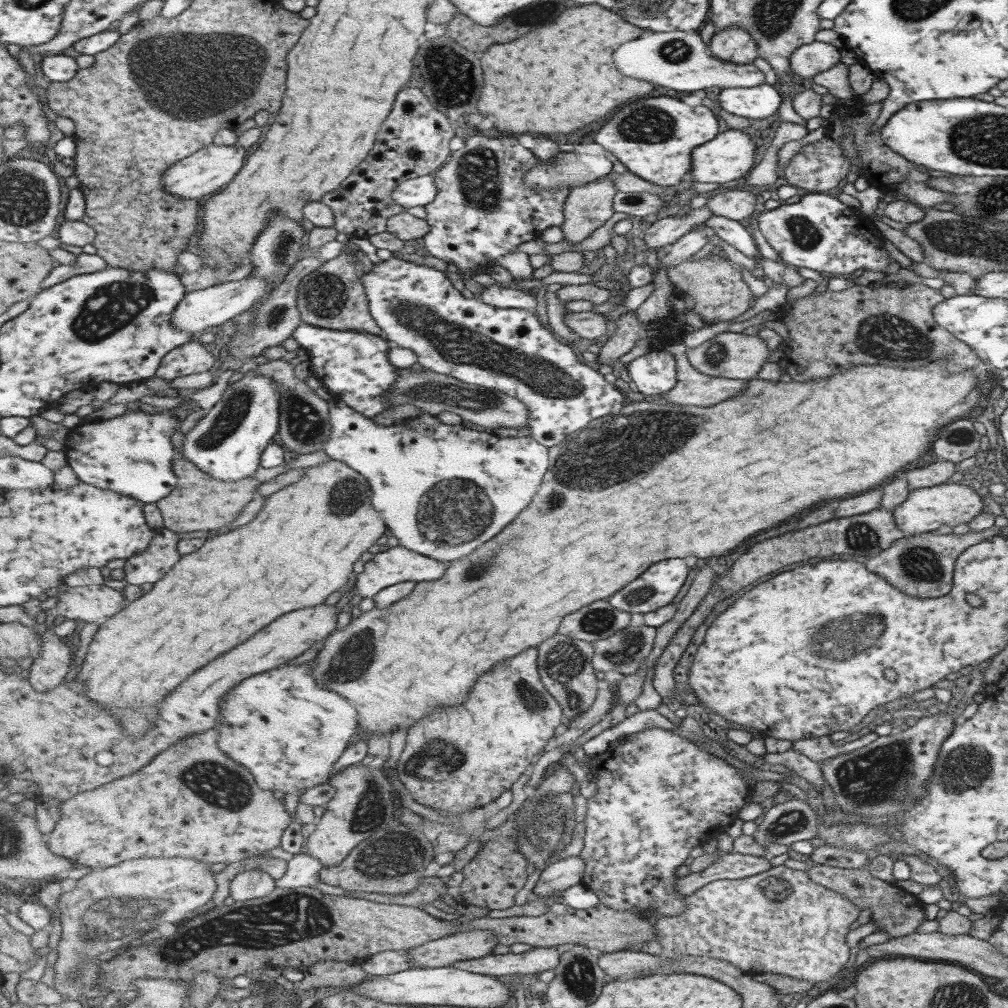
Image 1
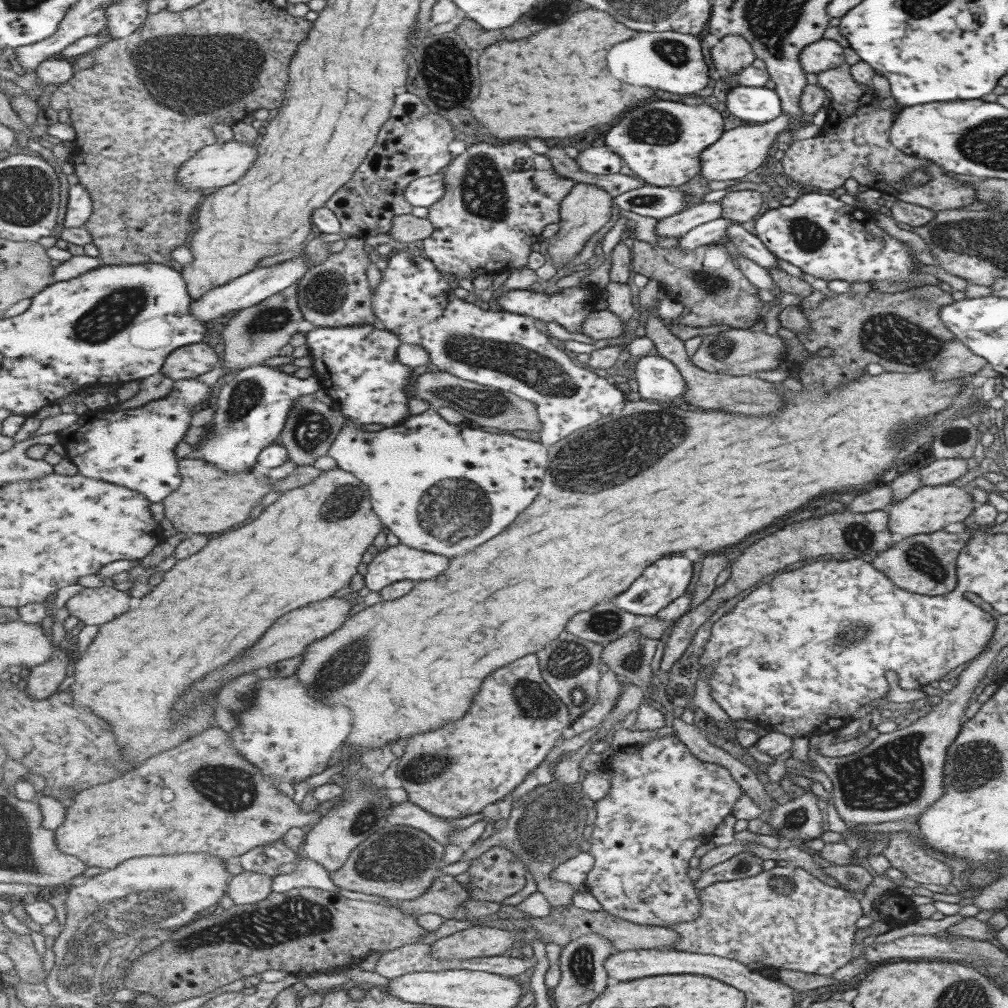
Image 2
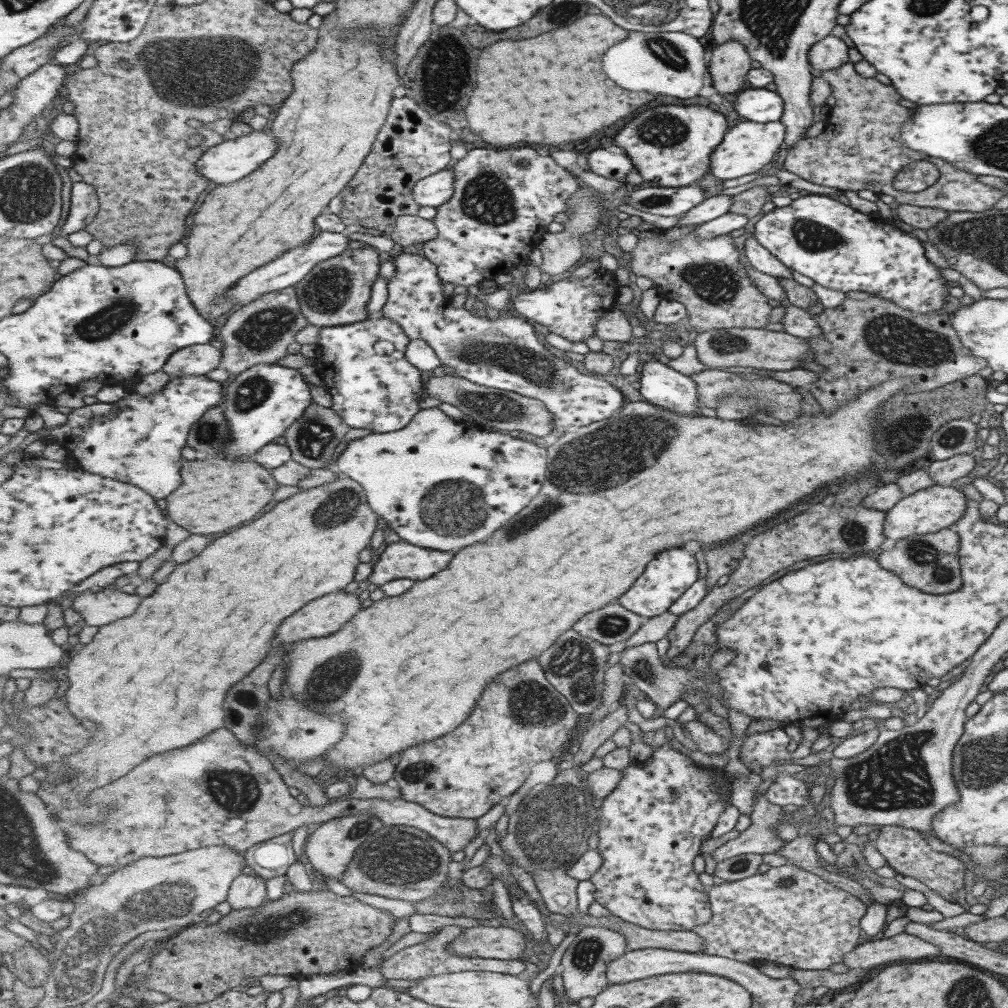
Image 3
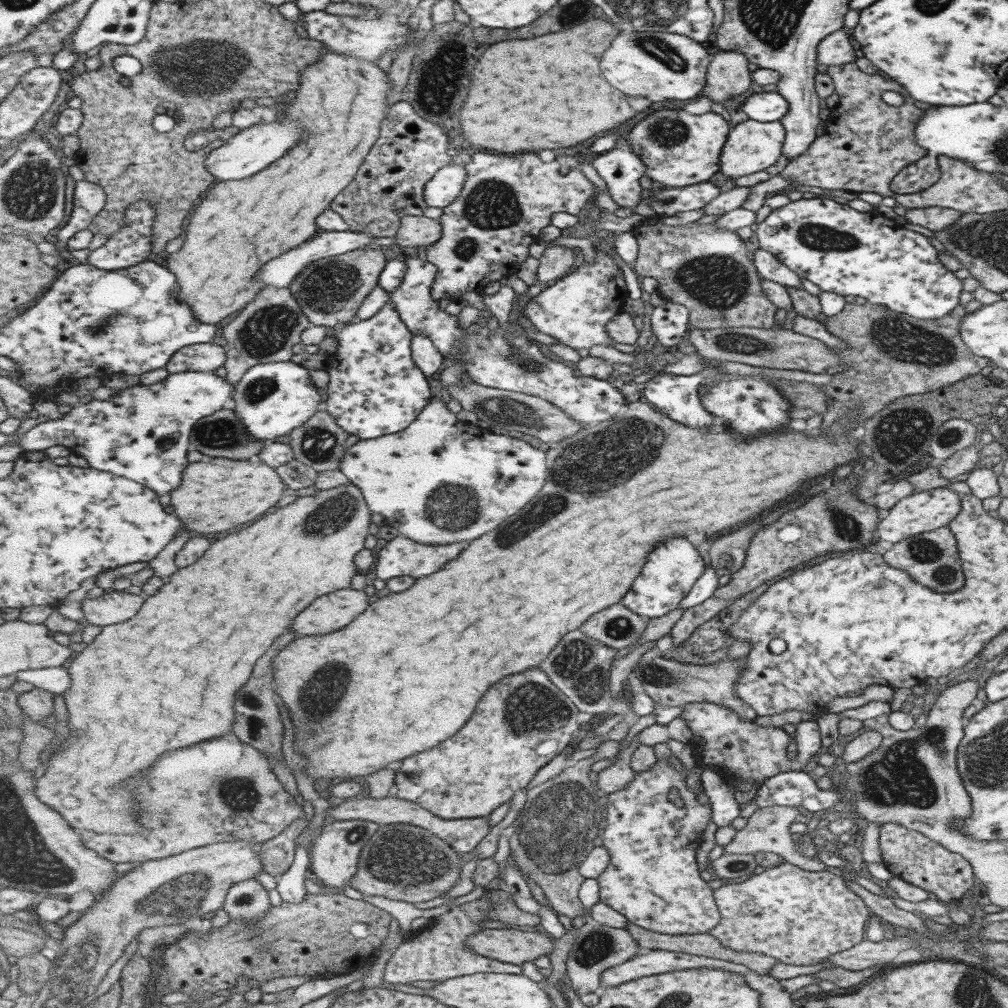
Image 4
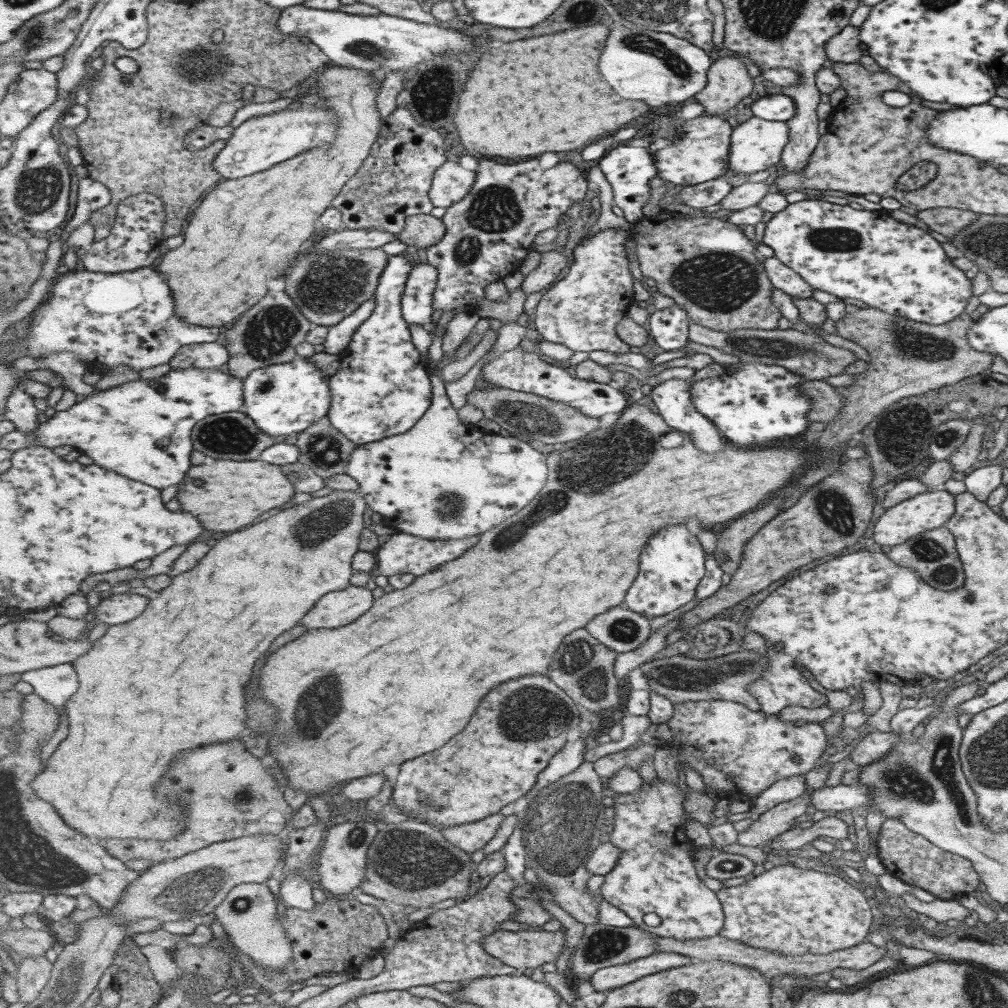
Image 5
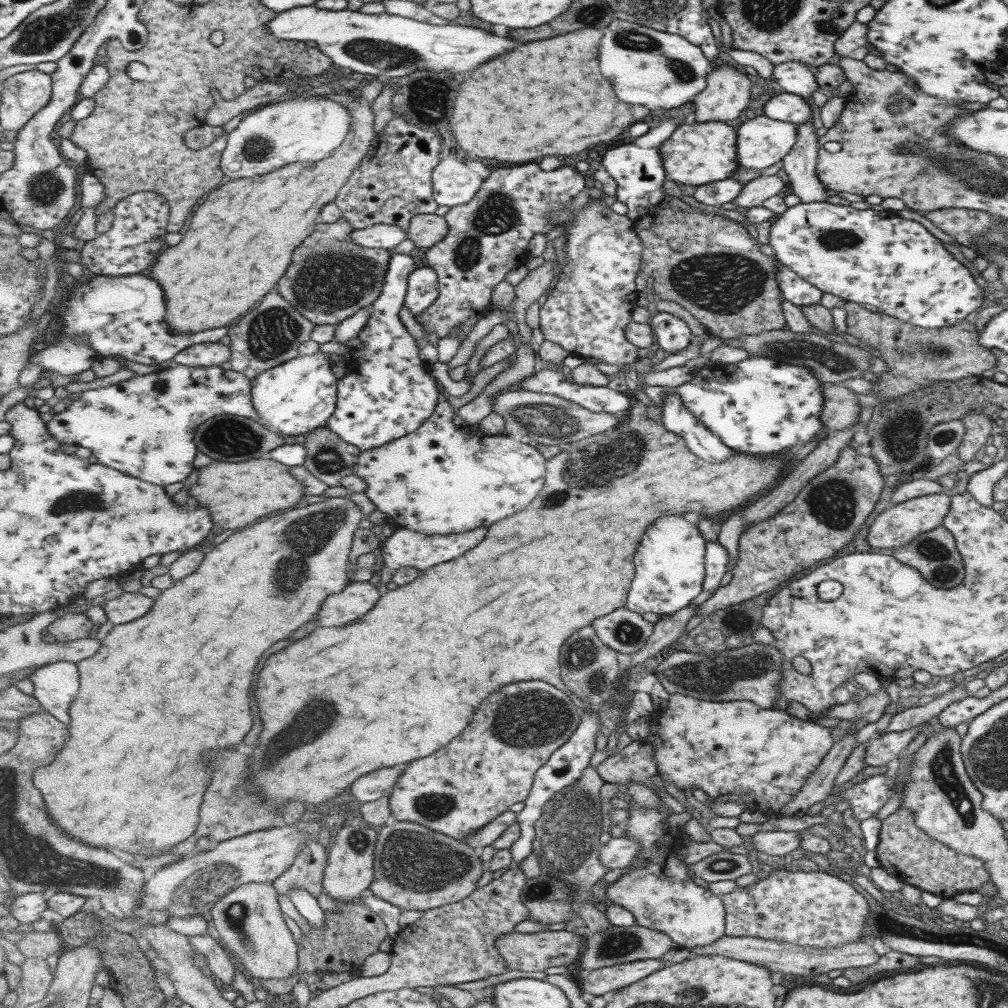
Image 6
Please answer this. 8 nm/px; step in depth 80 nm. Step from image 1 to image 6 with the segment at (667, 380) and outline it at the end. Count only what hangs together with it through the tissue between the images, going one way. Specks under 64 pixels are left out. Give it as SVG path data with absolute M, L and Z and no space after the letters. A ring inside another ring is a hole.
M673 387L672 390L664 398L664 405L661 406L662 423L671 432L687 440L687 446L691 446L691 450L697 456L703 456L703 460L709 462L725 460L731 454L729 448L724 446L703 424L703 421L685 406L677 388Z

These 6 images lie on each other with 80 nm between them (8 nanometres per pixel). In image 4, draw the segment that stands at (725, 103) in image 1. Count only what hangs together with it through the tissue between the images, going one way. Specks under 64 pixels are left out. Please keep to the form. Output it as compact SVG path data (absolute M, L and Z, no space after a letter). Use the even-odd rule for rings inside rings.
M776 92L753 93L743 102L740 110L747 119L773 122L778 121L787 112L787 102Z

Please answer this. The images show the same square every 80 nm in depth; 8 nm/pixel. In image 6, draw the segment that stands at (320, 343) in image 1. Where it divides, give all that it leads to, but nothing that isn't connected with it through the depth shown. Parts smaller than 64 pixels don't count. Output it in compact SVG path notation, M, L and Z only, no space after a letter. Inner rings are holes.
M392 253L381 296L371 306L373 314L358 337L363 344L359 350L362 353L361 362L357 359L353 364L348 363L348 373L338 381L338 407L328 420L328 426L345 442L357 446L362 451L379 448L413 434L412 432L417 431L434 414L439 404L440 392L435 385L435 378L428 371L429 367L421 360L421 348L417 346L415 338L405 328L399 316L403 304L406 303L410 274L415 272L415 269L417 264L411 256Z

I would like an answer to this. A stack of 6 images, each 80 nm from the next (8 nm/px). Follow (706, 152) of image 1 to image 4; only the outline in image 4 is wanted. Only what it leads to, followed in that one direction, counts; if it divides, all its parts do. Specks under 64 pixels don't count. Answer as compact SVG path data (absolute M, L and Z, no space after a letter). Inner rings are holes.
M741 120L731 128L731 136L726 136L726 139L727 148L723 148L723 160L718 160L718 172L729 179L745 176L745 174L753 174L757 170L773 170L781 164L784 128L779 121Z

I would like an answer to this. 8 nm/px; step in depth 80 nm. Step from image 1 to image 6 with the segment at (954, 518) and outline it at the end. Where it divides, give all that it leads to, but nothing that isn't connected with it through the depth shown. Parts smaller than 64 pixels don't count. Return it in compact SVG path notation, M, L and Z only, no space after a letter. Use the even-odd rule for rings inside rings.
M946 492L921 495L899 504L890 504L871 522L866 536L867 544L871 546L871 550L876 548L893 550L895 547L906 545L918 534L929 532L941 525L949 507L950 496Z

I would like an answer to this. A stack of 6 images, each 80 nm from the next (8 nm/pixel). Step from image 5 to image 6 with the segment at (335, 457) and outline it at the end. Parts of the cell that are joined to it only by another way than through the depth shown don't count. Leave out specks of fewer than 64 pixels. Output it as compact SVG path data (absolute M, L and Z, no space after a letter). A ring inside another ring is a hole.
M329 426L310 433L303 443L308 456L304 465L329 486L340 486L343 477L354 474L362 450L345 442Z

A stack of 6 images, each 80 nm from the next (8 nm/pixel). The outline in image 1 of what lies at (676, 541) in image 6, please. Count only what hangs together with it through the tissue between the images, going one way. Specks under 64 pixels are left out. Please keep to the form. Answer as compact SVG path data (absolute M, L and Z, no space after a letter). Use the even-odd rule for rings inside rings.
M683 558L663 560L610 596L610 603L631 614L657 611L671 604L675 594L683 588L687 574L689 566Z

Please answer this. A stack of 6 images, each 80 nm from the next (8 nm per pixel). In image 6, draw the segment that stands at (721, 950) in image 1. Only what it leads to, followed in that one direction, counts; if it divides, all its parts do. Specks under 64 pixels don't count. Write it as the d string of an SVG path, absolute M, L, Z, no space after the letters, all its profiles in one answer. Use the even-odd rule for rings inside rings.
M780 868L765 878L723 895L729 937L750 937L797 946L833 948L857 941L870 914L867 900L835 874Z

